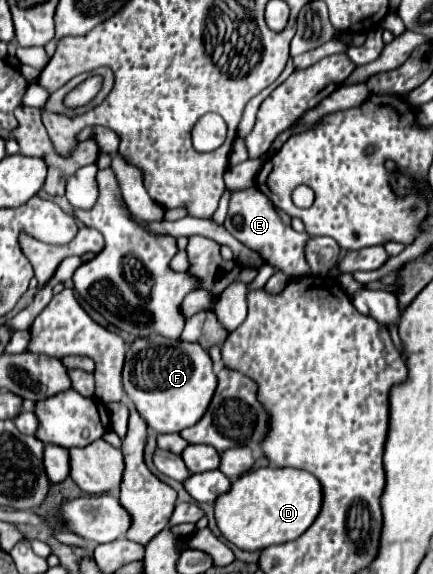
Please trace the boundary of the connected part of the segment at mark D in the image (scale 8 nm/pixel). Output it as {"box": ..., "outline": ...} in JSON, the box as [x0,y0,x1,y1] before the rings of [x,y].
{"box":[214,467,322,551],"outline":[[[260,467],[238,477],[228,493],[214,501],[216,523],[222,535],[244,551],[298,539],[318,517],[322,507],[322,487],[314,475],[294,467]]]}

